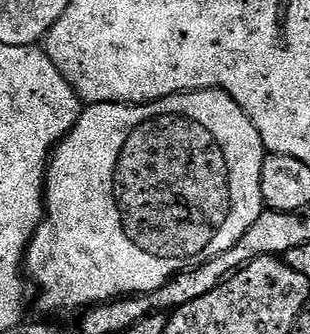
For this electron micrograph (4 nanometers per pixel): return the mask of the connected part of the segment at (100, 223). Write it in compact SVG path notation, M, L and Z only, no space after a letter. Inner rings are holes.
M185 91L153 103L93 103L80 112L74 129L64 138L48 165L46 180L46 208L44 220L38 225L31 242L28 243L26 271L40 286L40 307L44 311L76 311L87 309L98 303L123 299L130 295L151 295L179 271L200 267L206 261L226 253L258 221L265 211L264 200L252 199L252 191L259 188L262 165L266 158L264 139L253 125L252 118L240 108L238 101L225 91Z

